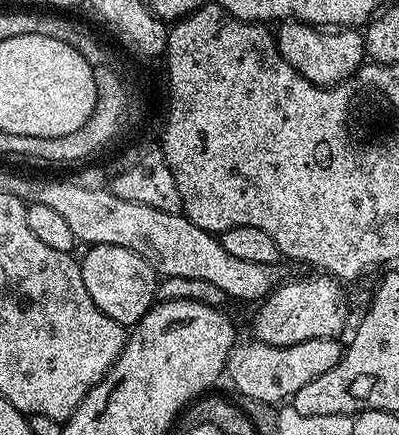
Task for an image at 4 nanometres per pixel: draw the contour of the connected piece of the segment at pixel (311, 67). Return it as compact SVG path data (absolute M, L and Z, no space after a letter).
M283 20L274 32L274 41L278 44L278 53L308 82L321 88L330 88L347 80L357 68L361 68L367 59L366 41L361 31L354 28L327 30L322 26L305 24L302 20Z

